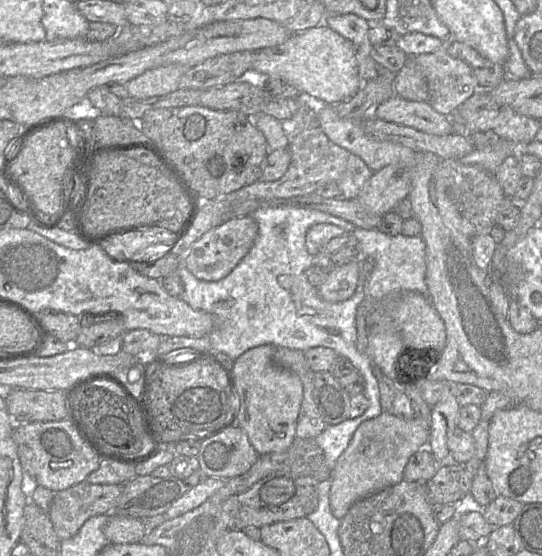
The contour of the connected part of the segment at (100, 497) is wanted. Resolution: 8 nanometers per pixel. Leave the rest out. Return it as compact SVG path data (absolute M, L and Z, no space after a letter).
M85 481L55 493L50 505L48 516L55 533L60 540L75 536L87 519L93 516L109 514L115 511L122 493L122 485L90 484Z

